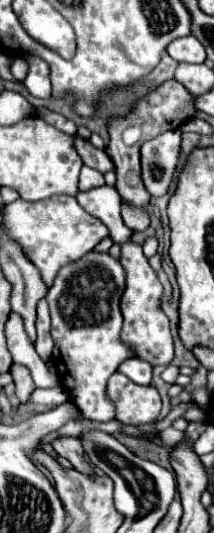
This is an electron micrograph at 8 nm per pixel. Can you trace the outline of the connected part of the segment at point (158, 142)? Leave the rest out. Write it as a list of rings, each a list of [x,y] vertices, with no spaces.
[[[170,130],[142,144],[142,180],[152,196],[166,194],[180,150],[180,130]]]

